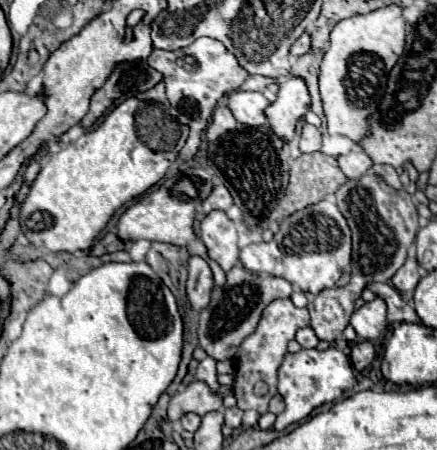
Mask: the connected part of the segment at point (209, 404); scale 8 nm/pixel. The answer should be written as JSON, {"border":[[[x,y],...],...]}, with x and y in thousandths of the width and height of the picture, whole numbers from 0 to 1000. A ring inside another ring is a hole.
{"border":[[[449,844],[421,871],[407,871],[394,880],[389,902],[384,902],[384,929],[394,938],[403,938],[430,916],[467,924],[485,911],[508,911],[508,884],[513,880],[517,880],[513,858],[503,858],[499,871],[490,871],[471,849]]]}

